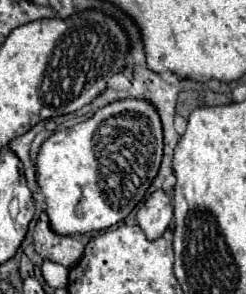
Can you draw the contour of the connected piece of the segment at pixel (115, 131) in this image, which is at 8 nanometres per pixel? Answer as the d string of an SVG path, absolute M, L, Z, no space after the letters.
M146 99L108 103L88 121L56 131L42 143L36 159L50 227L60 235L78 235L120 223L144 199L160 171L162 155L162 121Z

